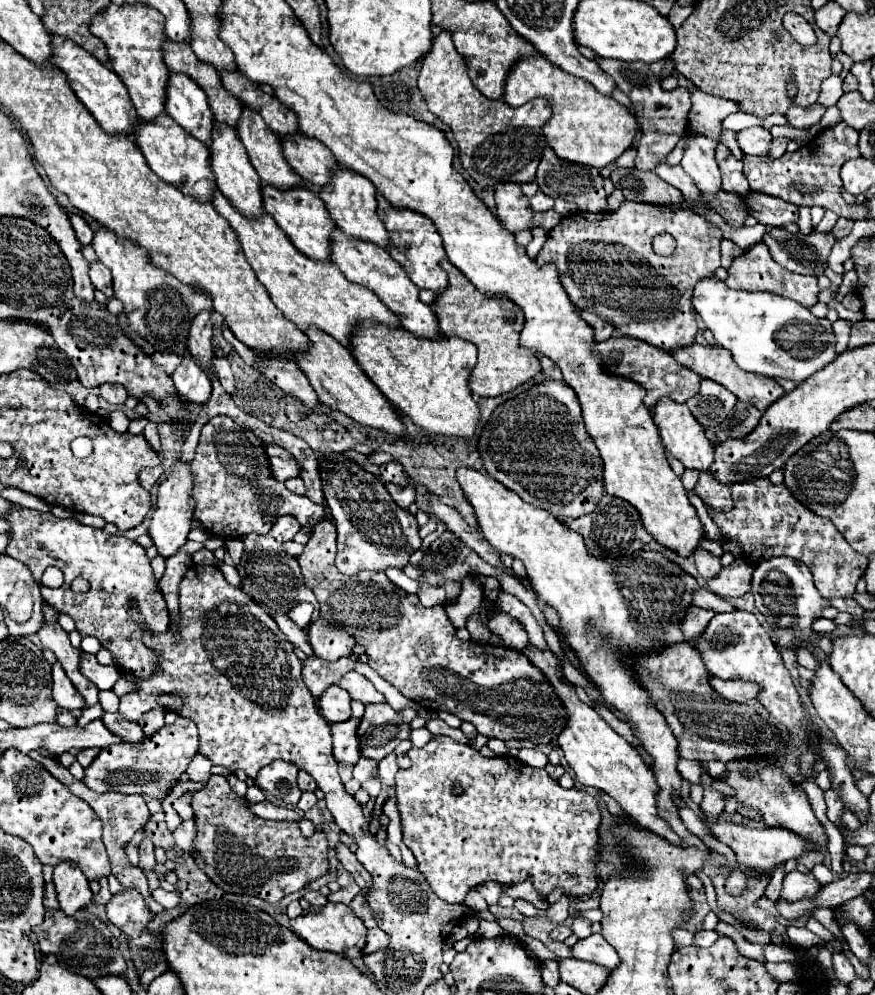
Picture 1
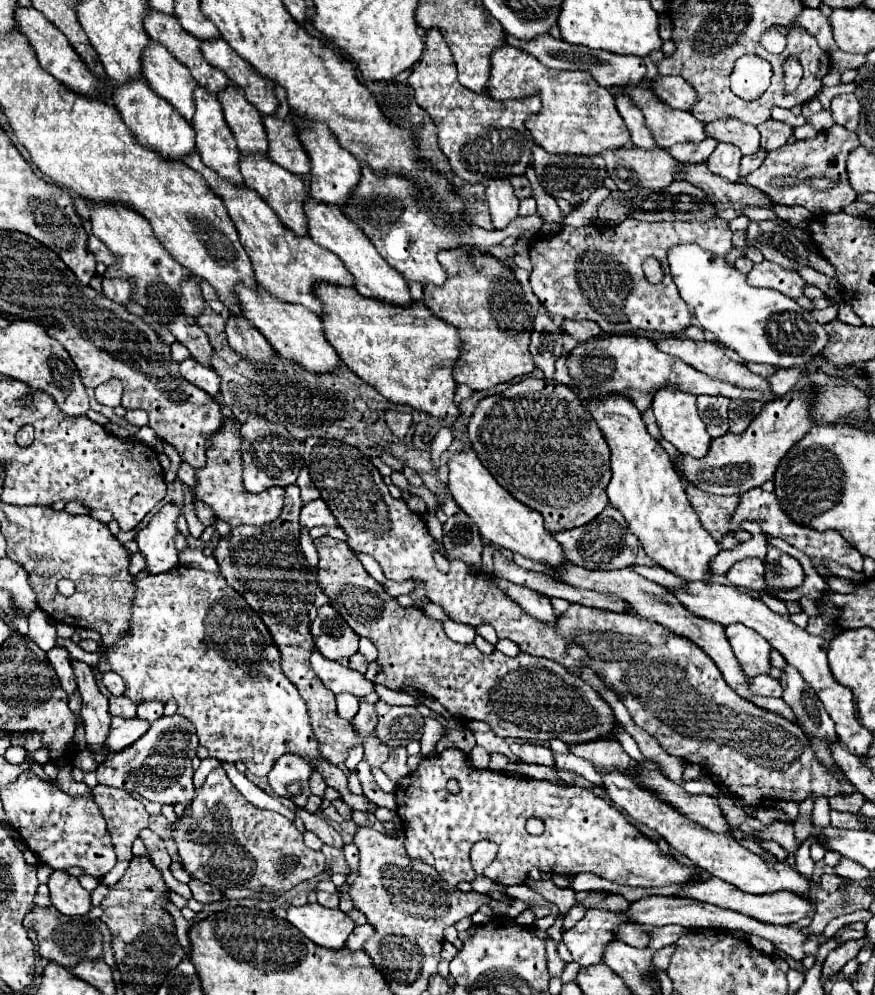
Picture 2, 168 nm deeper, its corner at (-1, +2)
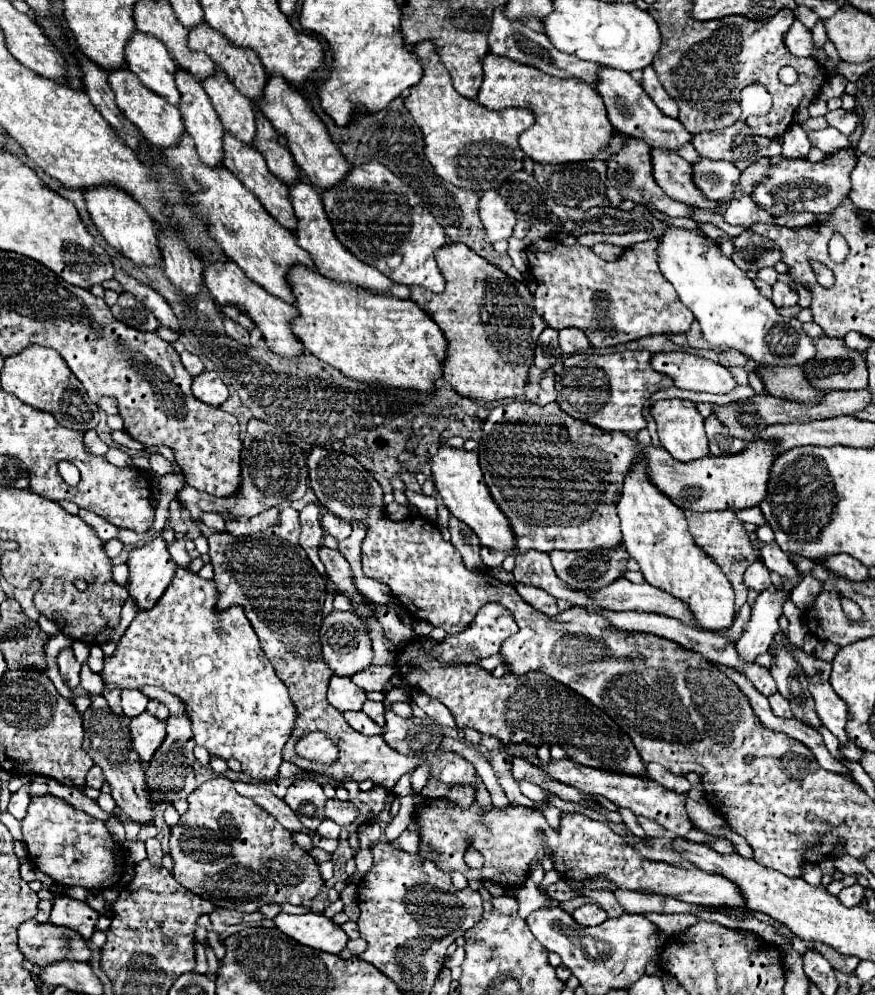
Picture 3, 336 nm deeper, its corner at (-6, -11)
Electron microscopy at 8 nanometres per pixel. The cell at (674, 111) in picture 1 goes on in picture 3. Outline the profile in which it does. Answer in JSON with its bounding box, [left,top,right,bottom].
[489,7,597,85]

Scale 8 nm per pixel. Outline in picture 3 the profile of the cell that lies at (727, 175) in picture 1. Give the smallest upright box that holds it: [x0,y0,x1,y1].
[693,159,741,201]

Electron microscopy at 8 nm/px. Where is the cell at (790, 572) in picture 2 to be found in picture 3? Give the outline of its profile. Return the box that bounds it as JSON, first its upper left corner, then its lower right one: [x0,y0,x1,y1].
[757,541,793,577]

